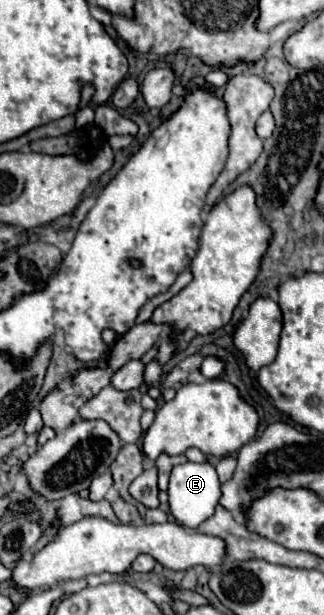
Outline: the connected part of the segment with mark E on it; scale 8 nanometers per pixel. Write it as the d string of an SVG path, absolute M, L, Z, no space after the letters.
M185 462L171 470L167 494L169 494L169 508L171 508L171 514L175 516L175 520L179 524L183 524L185 528L195 530L195 528L199 528L201 522L205 522L207 518L213 516L215 506L219 504L219 498L221 498L221 482L217 478L215 468L209 462L205 462L205 464Z

